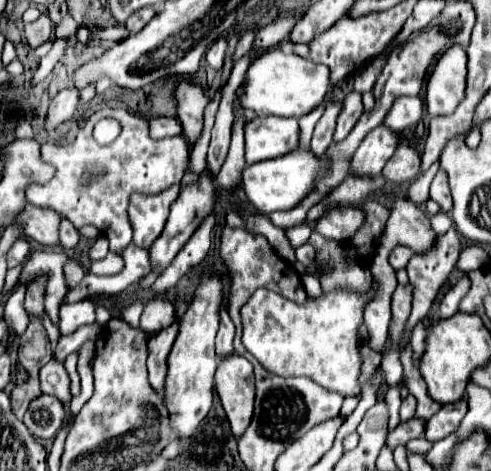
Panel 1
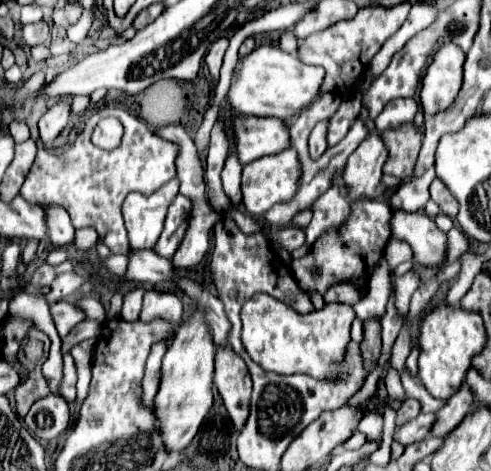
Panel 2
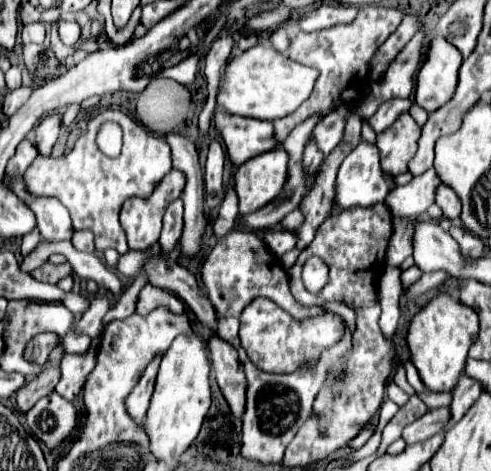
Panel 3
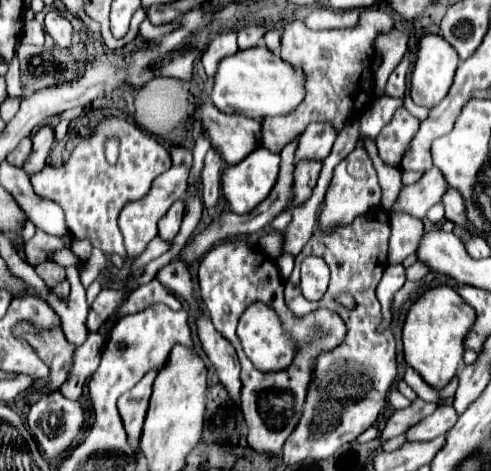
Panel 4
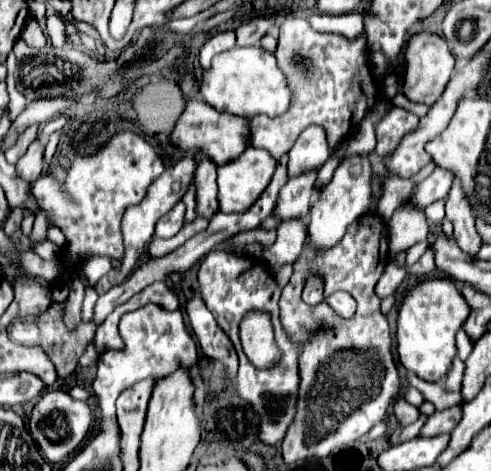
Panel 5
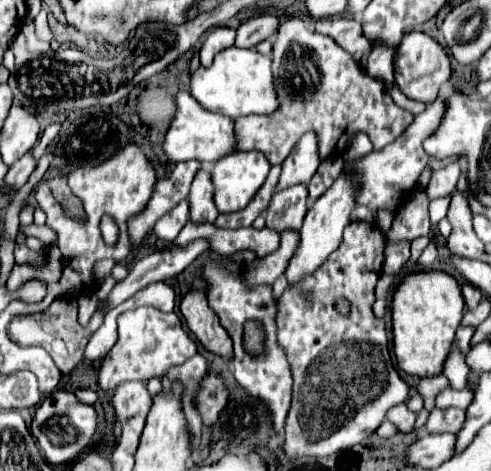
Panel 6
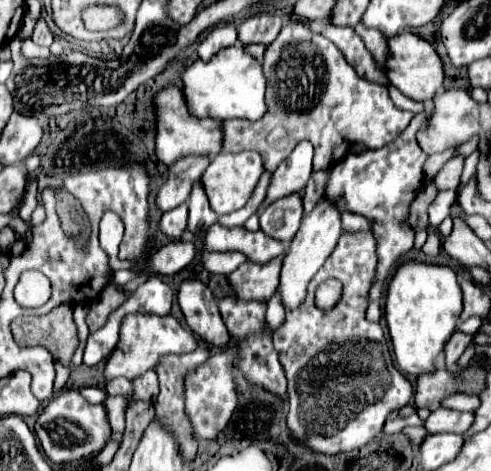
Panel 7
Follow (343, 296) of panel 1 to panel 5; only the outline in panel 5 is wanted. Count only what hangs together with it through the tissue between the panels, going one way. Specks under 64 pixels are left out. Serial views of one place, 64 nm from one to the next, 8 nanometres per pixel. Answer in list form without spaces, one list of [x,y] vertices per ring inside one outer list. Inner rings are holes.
[[[246,312],[240,322],[240,340],[244,354],[256,368],[274,368],[282,358],[282,352],[274,340],[274,326],[268,312]]]

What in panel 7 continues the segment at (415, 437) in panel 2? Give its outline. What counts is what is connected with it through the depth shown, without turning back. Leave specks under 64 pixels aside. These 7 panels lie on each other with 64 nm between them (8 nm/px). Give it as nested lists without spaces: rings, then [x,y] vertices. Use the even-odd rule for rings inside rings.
[[[436,408],[430,412],[428,420],[424,422],[424,428],[430,434],[436,432],[452,432],[452,434],[464,434],[472,424],[472,412],[458,412],[450,408]]]

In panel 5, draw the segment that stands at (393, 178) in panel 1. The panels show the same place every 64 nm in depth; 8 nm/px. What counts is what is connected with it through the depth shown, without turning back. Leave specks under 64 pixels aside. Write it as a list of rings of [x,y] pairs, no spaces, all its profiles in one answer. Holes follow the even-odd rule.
[[[394,106],[382,118],[382,122],[376,126],[376,138],[378,138],[376,152],[378,152],[378,156],[390,156],[398,148],[400,140],[418,126],[418,120],[420,118],[414,116],[412,112]]]

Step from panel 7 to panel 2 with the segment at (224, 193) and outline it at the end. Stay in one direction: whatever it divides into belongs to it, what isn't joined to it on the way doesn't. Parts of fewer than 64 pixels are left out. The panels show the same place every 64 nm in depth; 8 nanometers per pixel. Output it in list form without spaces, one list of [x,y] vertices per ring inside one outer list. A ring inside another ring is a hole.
[[[294,148],[246,164],[242,170],[242,200],[246,212],[252,216],[264,216],[276,202],[290,202],[298,192],[300,176],[302,176],[302,166],[298,152]]]

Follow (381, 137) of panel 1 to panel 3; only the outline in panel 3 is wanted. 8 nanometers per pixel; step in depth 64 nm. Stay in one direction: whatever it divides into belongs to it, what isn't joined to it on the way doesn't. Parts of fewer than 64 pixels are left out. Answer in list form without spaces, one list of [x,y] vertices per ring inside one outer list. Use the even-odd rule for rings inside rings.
[[[360,140],[358,146],[344,158],[340,170],[338,170],[338,178],[336,178],[336,206],[340,210],[350,208],[352,204],[358,206],[370,206],[370,204],[378,204],[384,202],[386,194],[390,192],[390,186],[382,174],[380,168],[380,150],[376,144],[370,144],[366,140]]]

